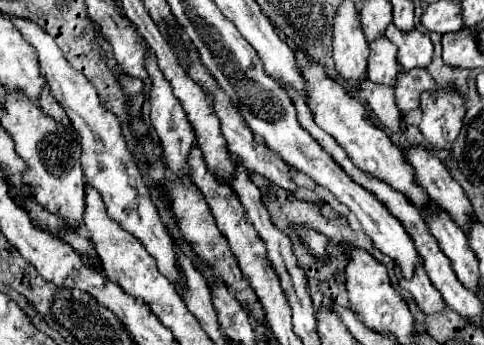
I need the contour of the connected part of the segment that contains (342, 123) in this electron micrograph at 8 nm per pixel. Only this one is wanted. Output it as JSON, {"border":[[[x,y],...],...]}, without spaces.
{"border":[[[295,52],[295,64],[299,64],[299,70],[303,72],[303,80],[307,84],[307,106],[313,112],[317,126],[323,128],[327,134],[331,134],[343,146],[343,150],[357,164],[359,170],[403,192],[415,206],[427,204],[427,192],[415,182],[411,166],[403,160],[403,152],[395,144],[391,144],[389,136],[381,128],[377,128],[371,122],[365,106],[359,100],[355,100],[343,84],[333,80],[327,74],[327,68],[315,62],[309,54],[303,54],[299,58],[299,52]]]}

